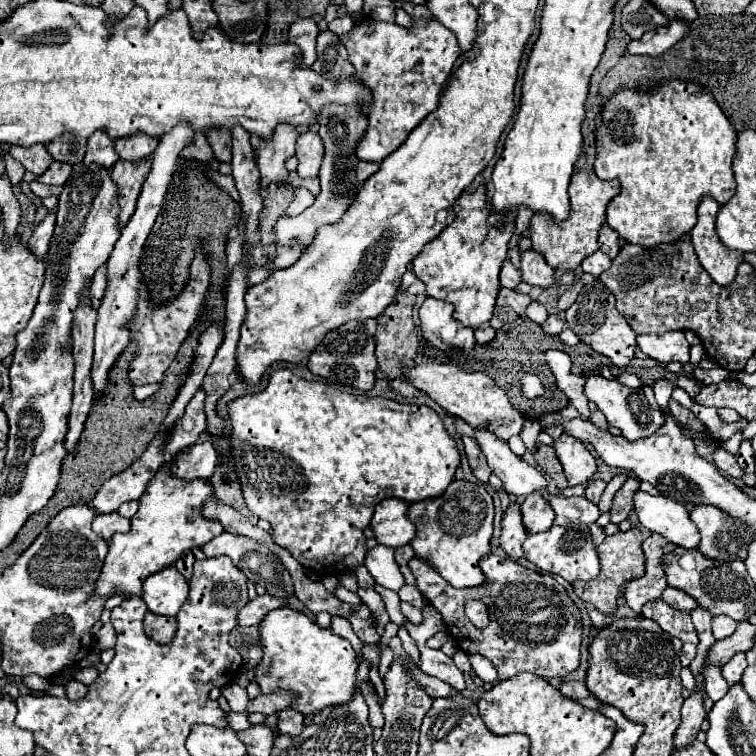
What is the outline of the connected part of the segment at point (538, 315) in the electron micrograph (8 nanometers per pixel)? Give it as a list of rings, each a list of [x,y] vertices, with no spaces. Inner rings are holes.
[[[531,302],[527,306],[527,318],[533,320],[535,324],[543,324],[547,320],[547,308],[541,302]]]

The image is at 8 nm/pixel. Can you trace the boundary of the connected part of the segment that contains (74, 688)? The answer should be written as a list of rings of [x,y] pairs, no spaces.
[[[71,680],[71,682],[67,684],[67,698],[79,700],[79,698],[83,698],[83,696],[87,694],[87,690],[89,690],[87,684],[81,684],[81,682],[77,682],[77,680]]]

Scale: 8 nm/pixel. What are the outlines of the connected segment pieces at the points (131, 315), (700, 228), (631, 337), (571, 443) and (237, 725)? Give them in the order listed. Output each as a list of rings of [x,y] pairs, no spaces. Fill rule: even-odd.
[[[177,124],[169,132],[169,136],[163,136],[163,140],[159,140],[159,148],[153,152],[151,172],[149,172],[149,176],[141,188],[139,200],[137,200],[137,210],[131,216],[131,220],[127,222],[127,226],[121,230],[121,238],[115,242],[115,248],[107,260],[107,288],[105,288],[105,296],[101,300],[101,308],[97,312],[97,324],[95,324],[95,358],[93,358],[93,370],[91,370],[95,392],[105,388],[109,368],[113,366],[117,356],[123,352],[123,348],[129,344],[129,336],[131,336],[129,324],[137,316],[137,300],[139,300],[139,288],[141,288],[141,274],[139,274],[141,250],[143,250],[143,244],[155,224],[159,210],[161,210],[167,186],[175,172],[177,158],[179,158],[181,150],[193,140],[193,134],[195,132],[191,132],[191,128],[187,128],[187,124]]]
[[[705,196],[697,210],[699,222],[691,230],[691,244],[695,248],[695,254],[701,266],[707,270],[707,274],[719,286],[727,288],[733,284],[737,276],[737,268],[743,262],[743,254],[731,252],[729,248],[721,244],[715,232],[717,214],[719,214],[719,204],[711,196]]]
[[[601,280],[583,286],[575,304],[571,304],[569,310],[565,310],[565,322],[567,328],[571,328],[581,338],[581,342],[589,344],[595,352],[607,356],[615,366],[623,368],[635,358],[637,334],[619,314],[619,310],[615,308],[615,294],[605,284],[601,284]]]
[[[561,434],[561,438],[555,442],[555,452],[559,462],[563,464],[569,486],[589,482],[597,470],[593,454],[585,448],[581,440],[575,440],[569,434]]]
[[[231,710],[231,712],[225,712],[225,718],[227,718],[227,724],[229,724],[235,732],[251,726],[249,720],[247,720],[247,714],[239,714],[239,712],[233,712],[233,710]]]

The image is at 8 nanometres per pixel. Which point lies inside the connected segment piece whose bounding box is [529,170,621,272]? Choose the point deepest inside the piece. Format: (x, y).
(564, 245)

